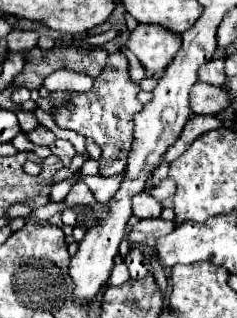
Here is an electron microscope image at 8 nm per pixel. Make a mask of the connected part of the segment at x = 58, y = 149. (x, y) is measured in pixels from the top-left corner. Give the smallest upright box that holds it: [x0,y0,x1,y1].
[52,139,76,167]

